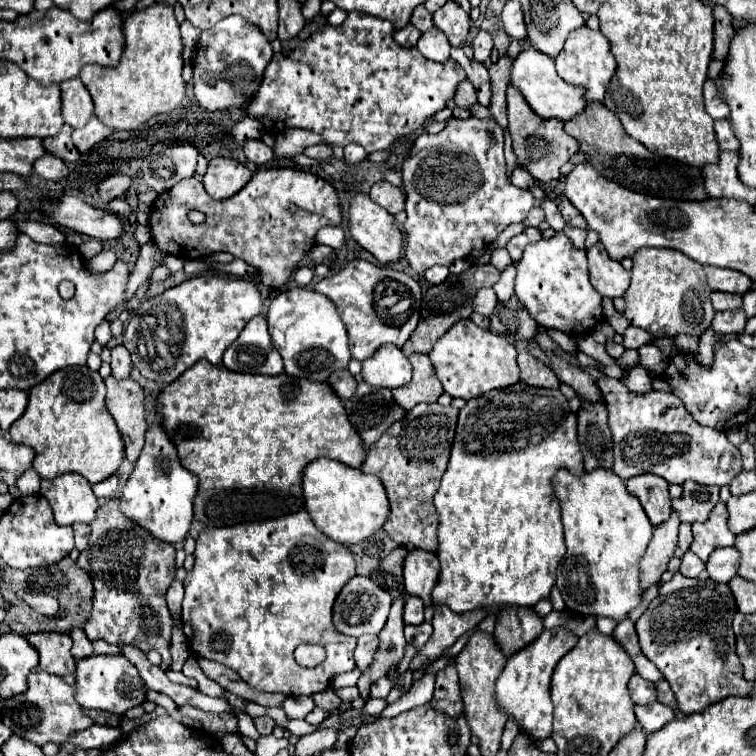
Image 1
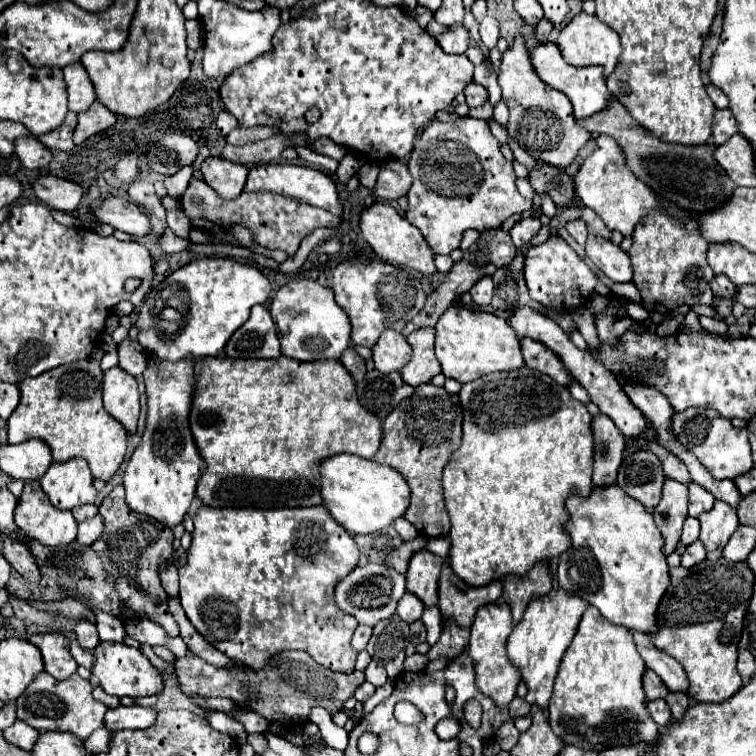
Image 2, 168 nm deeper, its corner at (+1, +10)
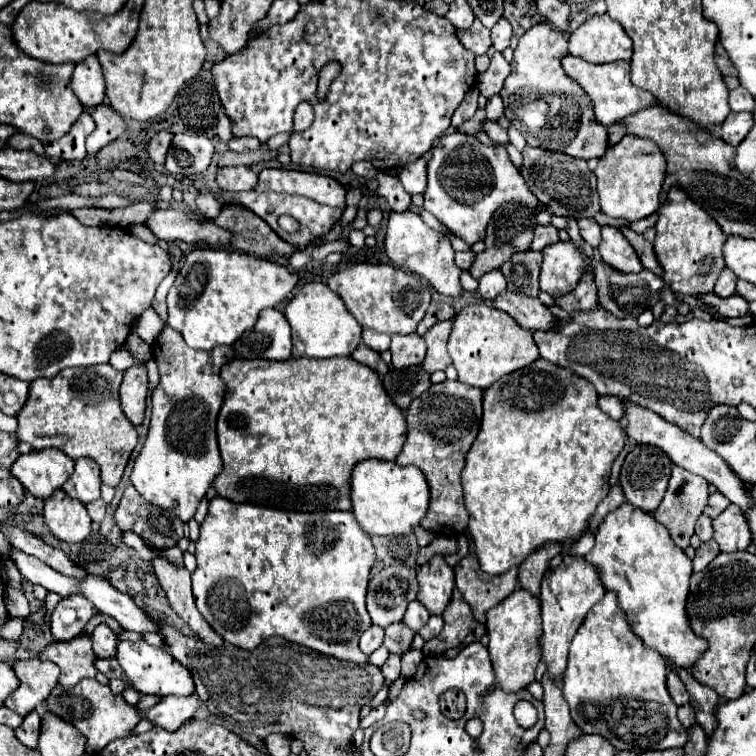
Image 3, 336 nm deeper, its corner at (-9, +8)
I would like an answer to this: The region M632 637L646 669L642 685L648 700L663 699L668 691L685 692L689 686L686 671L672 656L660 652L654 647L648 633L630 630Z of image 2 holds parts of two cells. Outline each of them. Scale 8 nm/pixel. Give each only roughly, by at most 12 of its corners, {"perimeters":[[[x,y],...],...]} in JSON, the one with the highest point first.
{"perimeters":[[[630,630],[646,669],[671,692],[685,692],[686,671],[654,647],[648,633]],[[650,669],[642,685],[648,700],[668,694],[662,679]]]}

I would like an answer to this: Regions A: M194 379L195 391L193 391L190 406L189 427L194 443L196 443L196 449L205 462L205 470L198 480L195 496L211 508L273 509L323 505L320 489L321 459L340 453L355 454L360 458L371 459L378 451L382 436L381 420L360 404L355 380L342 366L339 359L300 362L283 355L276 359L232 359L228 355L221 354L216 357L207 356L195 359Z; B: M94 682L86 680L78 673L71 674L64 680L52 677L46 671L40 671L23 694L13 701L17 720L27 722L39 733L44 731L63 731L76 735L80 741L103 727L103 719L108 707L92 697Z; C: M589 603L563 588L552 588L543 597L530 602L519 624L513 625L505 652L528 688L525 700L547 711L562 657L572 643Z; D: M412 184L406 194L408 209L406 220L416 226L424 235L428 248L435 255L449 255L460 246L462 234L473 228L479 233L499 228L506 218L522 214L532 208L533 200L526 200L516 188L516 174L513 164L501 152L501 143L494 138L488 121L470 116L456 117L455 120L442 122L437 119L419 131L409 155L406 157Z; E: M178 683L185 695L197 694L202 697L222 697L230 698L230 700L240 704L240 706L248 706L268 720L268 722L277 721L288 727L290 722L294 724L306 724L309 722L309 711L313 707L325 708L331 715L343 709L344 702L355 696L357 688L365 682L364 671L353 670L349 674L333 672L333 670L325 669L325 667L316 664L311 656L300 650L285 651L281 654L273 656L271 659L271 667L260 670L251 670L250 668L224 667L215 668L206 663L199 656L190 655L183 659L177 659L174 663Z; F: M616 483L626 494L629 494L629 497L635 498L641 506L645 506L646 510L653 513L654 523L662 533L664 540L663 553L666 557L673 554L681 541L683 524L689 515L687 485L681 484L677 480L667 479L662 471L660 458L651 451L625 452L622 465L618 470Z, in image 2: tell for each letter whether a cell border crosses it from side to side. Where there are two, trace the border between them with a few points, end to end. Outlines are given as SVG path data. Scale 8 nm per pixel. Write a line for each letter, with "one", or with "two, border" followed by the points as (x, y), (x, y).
A: one
B: one
C: one
D: one
E: one
F: two, border (667, 479), (662, 484), (660, 499), (652, 512)

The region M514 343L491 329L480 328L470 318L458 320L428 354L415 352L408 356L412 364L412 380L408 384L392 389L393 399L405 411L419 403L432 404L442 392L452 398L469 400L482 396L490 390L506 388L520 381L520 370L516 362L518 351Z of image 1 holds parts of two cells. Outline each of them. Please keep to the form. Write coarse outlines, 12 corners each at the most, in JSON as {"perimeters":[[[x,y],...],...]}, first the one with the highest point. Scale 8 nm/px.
{"perimeters":[[[470,318],[428,353],[445,393],[520,381],[514,343]],[[428,354],[408,356],[412,380],[392,389],[405,411],[444,391]]]}

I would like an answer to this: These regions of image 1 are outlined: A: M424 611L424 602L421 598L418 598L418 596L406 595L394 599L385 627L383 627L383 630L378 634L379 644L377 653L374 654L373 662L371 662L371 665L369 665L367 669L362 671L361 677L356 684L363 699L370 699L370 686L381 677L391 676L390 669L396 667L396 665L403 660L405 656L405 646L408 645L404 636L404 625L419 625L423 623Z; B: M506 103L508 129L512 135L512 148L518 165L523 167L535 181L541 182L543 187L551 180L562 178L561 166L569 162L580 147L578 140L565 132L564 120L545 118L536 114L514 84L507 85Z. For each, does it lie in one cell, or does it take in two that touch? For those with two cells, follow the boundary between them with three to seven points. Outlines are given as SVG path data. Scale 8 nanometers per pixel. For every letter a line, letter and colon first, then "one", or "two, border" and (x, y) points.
A: two, border (404, 597), (402, 612), (404, 624)
B: one

